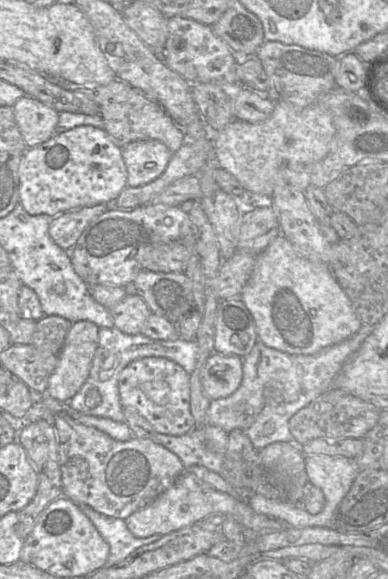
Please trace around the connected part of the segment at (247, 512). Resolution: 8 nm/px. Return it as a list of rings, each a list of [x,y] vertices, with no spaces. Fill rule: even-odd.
[[[185,471],[171,487],[159,495],[153,502],[132,513],[124,521],[134,536],[145,538],[154,534],[165,535],[177,531],[198,523],[211,515],[231,516],[242,527],[256,534],[280,532],[289,527],[282,521],[256,513],[245,500],[240,500],[227,493],[217,491],[198,479],[190,471]]]

